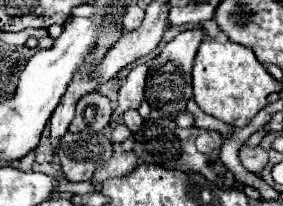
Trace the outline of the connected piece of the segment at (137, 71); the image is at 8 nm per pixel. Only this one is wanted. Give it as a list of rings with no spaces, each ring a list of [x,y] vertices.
[[[136,66],[128,78],[124,80],[120,92],[118,92],[118,106],[112,114],[112,126],[118,124],[122,120],[122,114],[126,110],[138,110],[142,104],[142,96],[144,96],[144,84],[146,84],[146,74],[148,68],[146,66]]]

